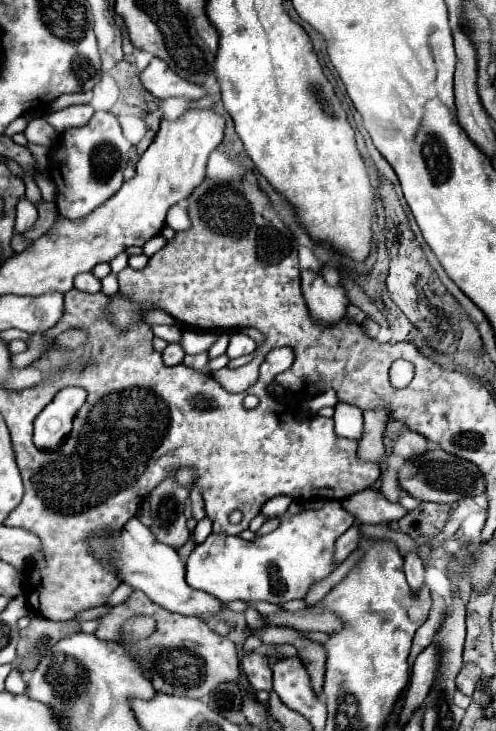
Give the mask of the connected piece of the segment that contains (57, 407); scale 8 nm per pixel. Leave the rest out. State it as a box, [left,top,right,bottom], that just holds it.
[33,387,87,451]

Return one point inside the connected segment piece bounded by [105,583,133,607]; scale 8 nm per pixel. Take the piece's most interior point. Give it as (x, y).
(122, 592)

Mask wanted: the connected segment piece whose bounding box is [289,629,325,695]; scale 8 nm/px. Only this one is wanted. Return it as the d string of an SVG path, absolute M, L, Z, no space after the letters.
M289 629L289 643L299 651L299 657L303 665L307 667L307 673L311 677L311 687L317 695L321 695L323 689L323 675L325 675L325 651L321 643L315 643L311 639L301 637L293 629Z

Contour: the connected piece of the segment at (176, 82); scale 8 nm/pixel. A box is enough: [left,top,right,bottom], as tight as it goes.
[141,59,205,101]

